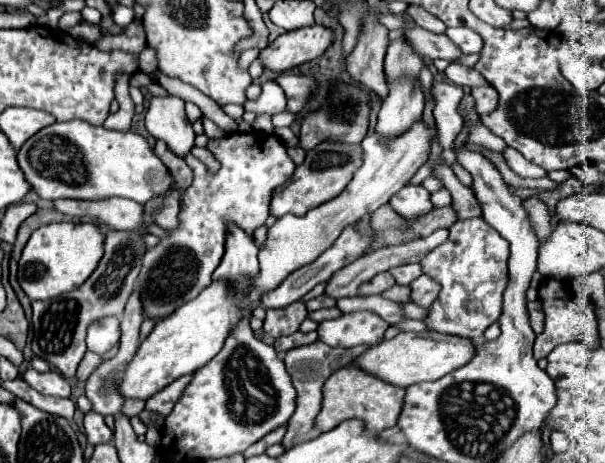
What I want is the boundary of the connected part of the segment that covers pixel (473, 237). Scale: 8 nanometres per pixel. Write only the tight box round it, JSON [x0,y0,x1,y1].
[420,218,508,340]

